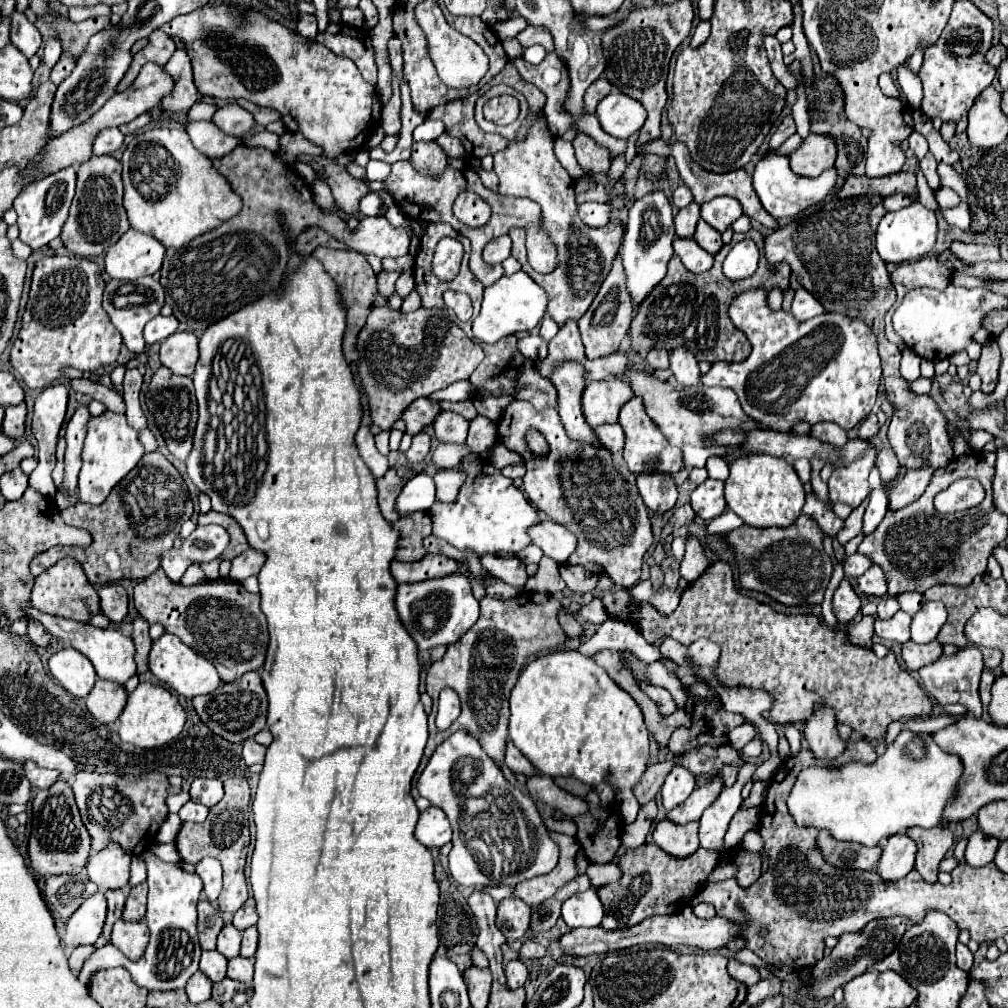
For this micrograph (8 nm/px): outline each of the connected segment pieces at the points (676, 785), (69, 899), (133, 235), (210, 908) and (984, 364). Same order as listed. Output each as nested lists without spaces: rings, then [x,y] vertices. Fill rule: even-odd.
[[[683,766],[673,768],[673,772],[665,778],[665,782],[661,786],[665,810],[671,810],[677,804],[681,804],[683,800],[687,800],[689,794],[695,790],[695,786],[697,786],[697,776],[693,772],[689,772]]]
[[[83,874],[49,876],[45,882],[43,898],[53,918],[67,922],[67,918],[81,906],[81,902],[97,892],[97,886]]]
[[[129,228],[117,244],[113,244],[105,254],[105,272],[109,278],[117,280],[135,280],[141,276],[153,276],[163,262],[165,246],[143,234]]]
[[[199,902],[197,912],[199,912],[199,922],[197,922],[199,944],[203,950],[215,950],[217,934],[223,928],[223,918],[221,918],[219,910],[209,902]]]
[[[989,340],[983,346],[983,354],[977,362],[977,374],[981,376],[983,384],[981,384],[981,392],[991,394],[995,390],[997,384],[997,372],[999,372],[999,362],[1001,362],[1001,352],[995,340]]]

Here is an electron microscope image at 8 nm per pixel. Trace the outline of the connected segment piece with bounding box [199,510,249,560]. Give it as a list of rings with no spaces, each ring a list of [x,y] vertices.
[[[209,512],[209,514],[201,514],[199,516],[199,524],[219,524],[219,526],[223,526],[227,532],[229,532],[229,538],[231,538],[231,542],[229,542],[229,546],[223,550],[223,554],[221,554],[221,558],[223,560],[233,560],[235,556],[239,556],[239,554],[243,554],[247,548],[249,548],[249,544],[247,544],[247,538],[245,538],[245,534],[243,534],[243,530],[241,530],[241,526],[231,518],[231,516],[227,516],[227,514],[217,514],[217,512]]]

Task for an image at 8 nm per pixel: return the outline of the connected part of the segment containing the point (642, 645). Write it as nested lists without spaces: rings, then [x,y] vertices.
[[[613,618],[605,620],[601,624],[601,628],[595,632],[595,636],[579,648],[579,652],[593,656],[597,650],[603,650],[603,648],[613,648],[617,652],[631,650],[645,664],[651,664],[657,660],[667,660],[667,656],[663,656],[655,644],[651,646],[643,640],[643,636],[639,634],[639,630],[635,626],[631,626],[629,622],[613,620]]]

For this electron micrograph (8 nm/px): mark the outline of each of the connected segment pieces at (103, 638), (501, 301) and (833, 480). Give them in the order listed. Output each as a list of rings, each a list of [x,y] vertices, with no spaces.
[[[33,606],[25,608],[25,614],[28,618],[34,618],[38,620],[53,636],[57,636],[63,644],[79,650],[81,654],[85,654],[97,676],[103,678],[103,680],[115,680],[119,684],[125,684],[131,676],[135,676],[135,662],[133,662],[133,654],[135,654],[135,646],[131,642],[129,636],[123,636],[119,630],[115,628],[95,628],[91,624],[83,624],[83,622],[75,622],[75,620],[67,620],[67,618],[57,618],[43,613]]]
[[[521,270],[521,272],[513,274],[513,276],[503,276],[493,286],[485,288],[481,312],[473,320],[473,334],[475,334],[475,338],[479,342],[495,344],[503,336],[533,330],[539,324],[539,320],[543,318],[545,310],[547,310],[547,294],[545,294],[545,290],[539,284],[535,284]]]
[[[875,449],[866,451],[864,456],[839,470],[833,470],[827,486],[829,486],[829,500],[831,502],[845,502],[853,510],[861,506],[861,502],[869,496],[869,470],[874,464]]]

